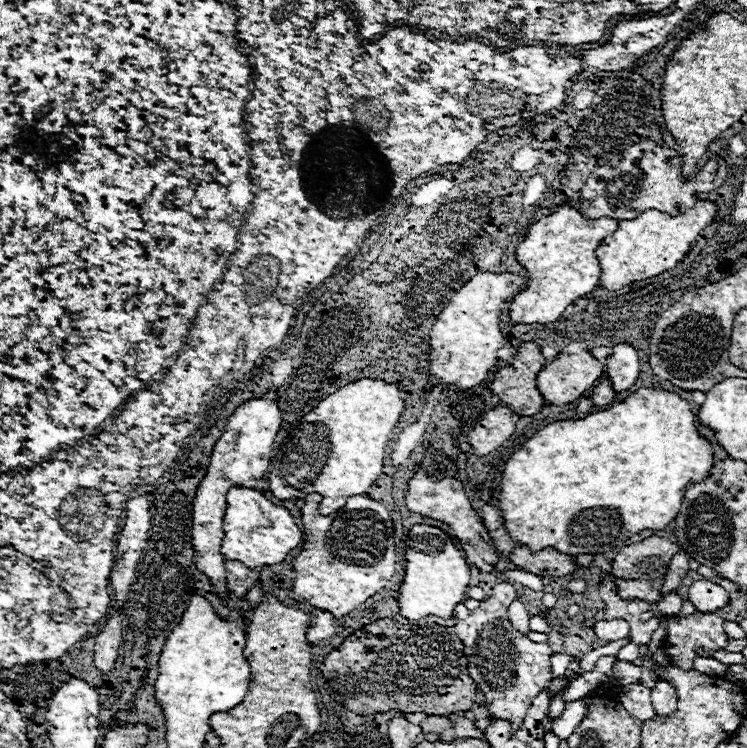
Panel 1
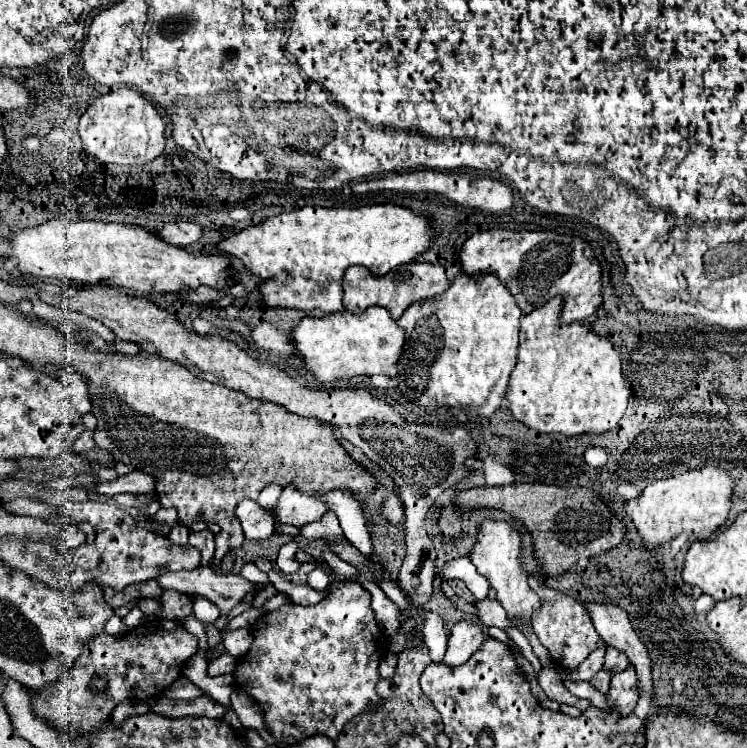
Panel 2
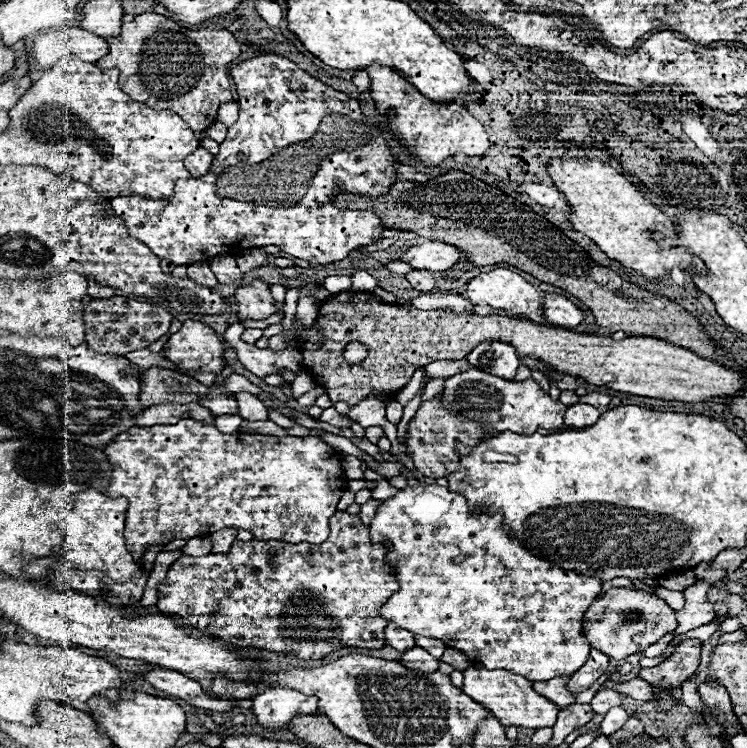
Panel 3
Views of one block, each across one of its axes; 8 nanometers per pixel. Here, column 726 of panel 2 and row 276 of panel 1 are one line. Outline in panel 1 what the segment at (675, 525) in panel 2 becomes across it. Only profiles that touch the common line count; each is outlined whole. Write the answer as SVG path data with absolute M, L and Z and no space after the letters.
M478 272L472 276L468 284L464 284L442 314L438 316L432 332L430 332L430 378L426 390L432 386L442 384L444 388L454 386L456 390L464 392L478 386L488 372L498 364L496 352L504 346L504 338L500 334L500 304L514 298L526 280L508 272L492 274L492 272Z

